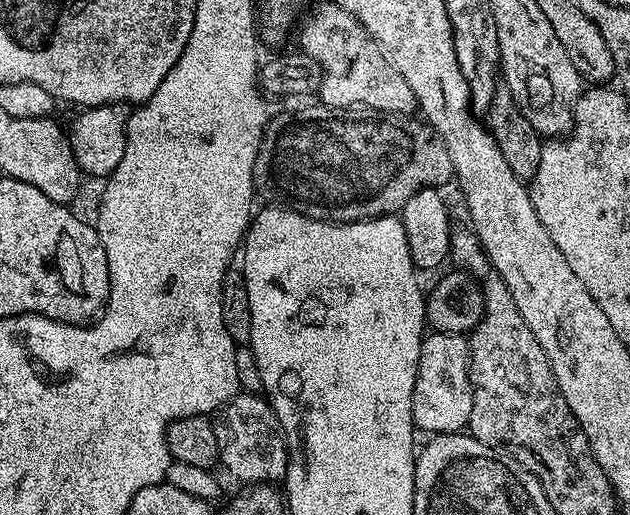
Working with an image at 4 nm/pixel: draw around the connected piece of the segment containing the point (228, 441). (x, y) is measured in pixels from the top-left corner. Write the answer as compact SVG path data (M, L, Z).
M239 392L217 410L213 422L218 461L236 480L241 483L278 483L285 478L292 461L290 450L286 447L286 432L265 396Z

